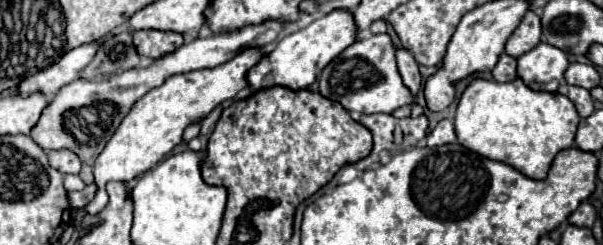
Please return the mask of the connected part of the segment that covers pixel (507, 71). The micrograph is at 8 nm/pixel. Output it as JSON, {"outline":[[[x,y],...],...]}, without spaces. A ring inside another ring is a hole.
{"outline":[[[501,54],[497,66],[493,68],[493,78],[497,82],[513,82],[517,78],[515,68],[517,68],[517,60],[515,58],[509,58],[507,54]]]}

